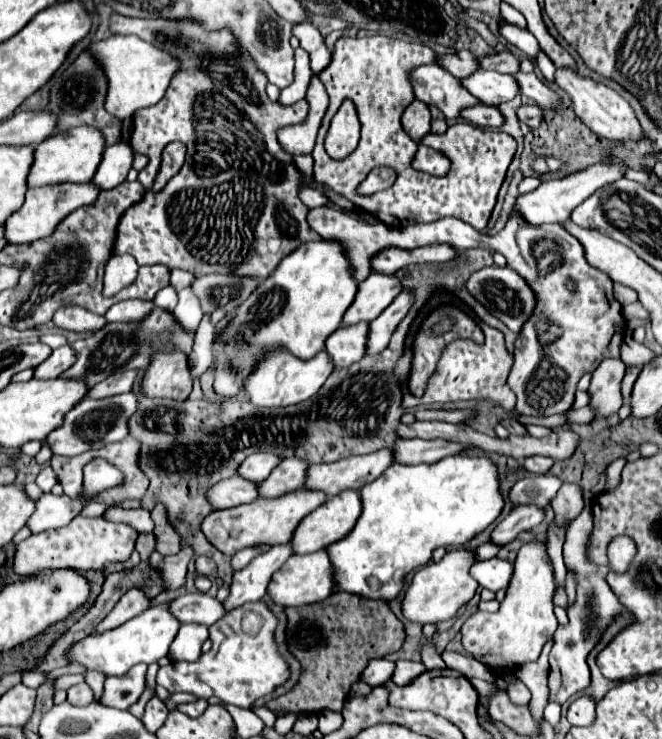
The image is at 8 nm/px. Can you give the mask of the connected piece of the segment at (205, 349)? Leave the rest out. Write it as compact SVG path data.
M205 315L199 323L195 347L189 357L189 367L193 377L199 377L201 373L205 373L213 363L213 331L215 331L215 325L211 323L211 315Z

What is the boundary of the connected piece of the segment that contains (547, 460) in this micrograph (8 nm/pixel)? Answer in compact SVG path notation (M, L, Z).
M533 455L533 457L527 457L525 459L525 469L529 471L529 473L535 473L535 475L541 475L541 473L547 473L551 467L553 467L553 459L551 457L537 457L537 455Z

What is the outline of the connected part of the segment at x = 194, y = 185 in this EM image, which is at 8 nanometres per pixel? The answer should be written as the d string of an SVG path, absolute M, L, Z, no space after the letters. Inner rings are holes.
M113 15L111 17L111 31L113 33L119 33L119 35L137 35L139 39L179 57L183 61L183 69L173 77L165 97L153 105L153 107L147 107L147 109L139 109L135 115L133 115L133 121L135 121L135 131L131 135L131 145L137 153L145 153L149 159L161 159L161 153L163 153L163 147L171 141L181 141L187 145L187 161L183 165L183 169L179 171L179 175L175 175L159 193L151 193L147 191L143 201L135 203L133 207L129 207L125 211L125 215L121 217L119 221L119 229L117 229L117 241L115 241L115 255L123 255L123 253L129 253L137 259L139 265L155 265L155 263L161 263L169 269L185 269L185 271L191 271L195 277L201 277L205 273L227 273L227 275L239 275L239 277L245 277L245 275L251 275L251 277L269 277L277 265L281 263L283 257L287 257L291 251L295 251L299 245L307 243L307 241L321 241L321 237L307 225L307 205L301 203L299 199L299 191L301 187L309 185L311 189L327 189L325 185L319 185L315 179L311 179L309 183L303 181L299 169L295 167L293 163L293 157L281 147L281 143L277 141L277 131L281 127L287 127L287 125L297 125L297 123L303 123L307 119L307 113L309 113L309 105L305 99L295 103L295 105L281 105L281 103L273 103L267 93L265 93L265 85L267 85L267 77L253 65L253 61L249 59L247 53L243 53L237 45L237 41L233 39L233 35L229 33L205 33L205 29L201 29L199 25L191 23L191 21L165 21L165 19L131 19L131 17L121 17L121 15ZM201 121L201 133L195 131L195 125Z

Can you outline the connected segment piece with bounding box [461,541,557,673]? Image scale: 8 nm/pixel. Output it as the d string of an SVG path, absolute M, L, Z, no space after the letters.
M533 541L519 549L515 559L515 573L507 587L507 595L497 613L473 613L461 629L463 647L477 661L495 667L497 673L509 673L527 661L537 661L543 645L553 637L557 619L553 615L555 579L553 565L547 555L545 541Z

